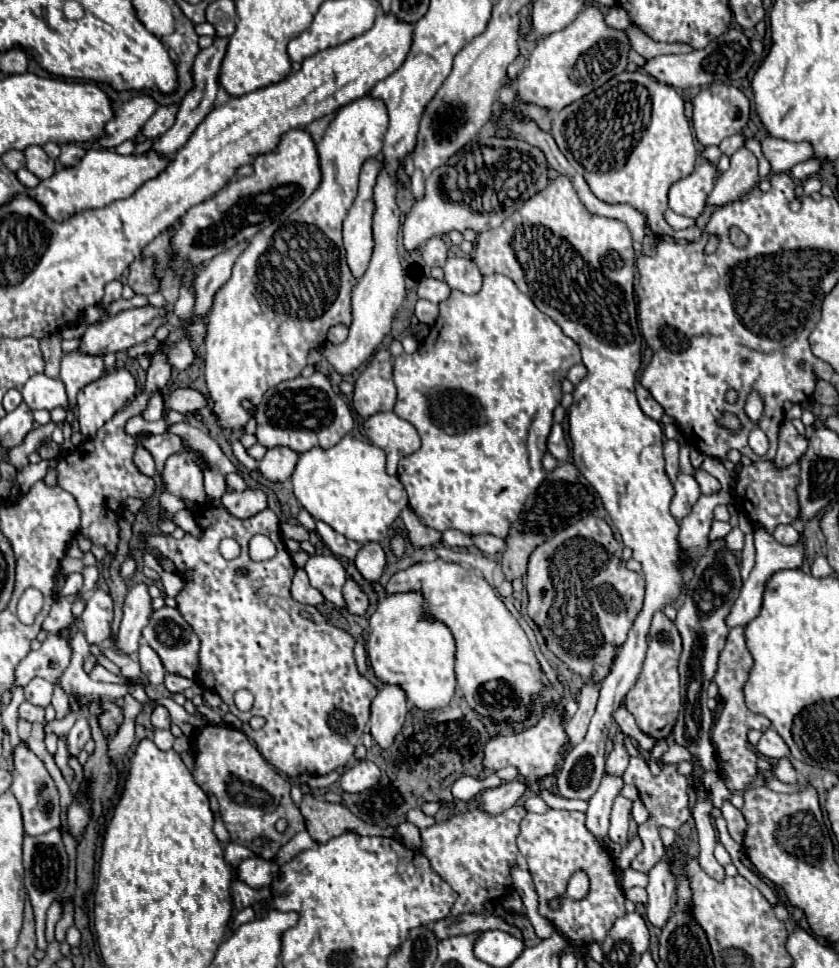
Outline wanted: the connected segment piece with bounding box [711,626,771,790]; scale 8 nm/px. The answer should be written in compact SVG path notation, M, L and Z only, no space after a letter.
M731 628L729 636L727 636L727 644L719 654L719 668L715 674L715 682L719 686L719 694L723 698L723 710L719 712L715 724L713 724L713 744L717 748L717 756L719 762L723 764L723 774L725 774L725 784L729 790L745 790L757 776L757 766L755 766L755 752L751 752L751 748L747 746L747 734L749 730L767 730L771 726L771 722L765 716L753 714L743 700L743 684L749 676L751 670L751 654L745 648L745 636L743 636L743 628Z

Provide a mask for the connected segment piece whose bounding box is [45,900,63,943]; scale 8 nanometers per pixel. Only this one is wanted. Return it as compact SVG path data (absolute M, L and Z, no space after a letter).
M55 900L47 911L45 936L48 943L55 939L55 926L56 923L60 920L62 913L63 910L60 903Z

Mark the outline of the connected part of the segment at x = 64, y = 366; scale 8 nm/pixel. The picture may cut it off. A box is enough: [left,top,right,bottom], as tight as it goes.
[61,350,105,424]

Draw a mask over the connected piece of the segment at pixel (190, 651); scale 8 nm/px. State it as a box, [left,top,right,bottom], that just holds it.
[143,606,199,680]

